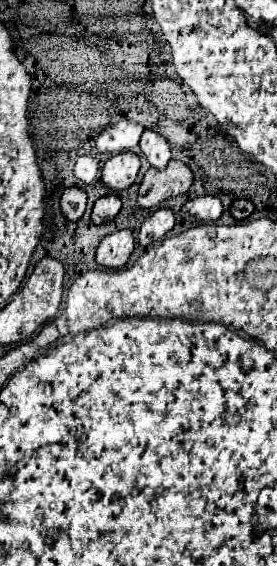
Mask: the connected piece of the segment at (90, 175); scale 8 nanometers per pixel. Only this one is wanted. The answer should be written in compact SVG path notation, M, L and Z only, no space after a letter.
M90 155L78 157L78 161L74 165L74 175L78 181L92 183L96 179L96 173L98 173L98 161L94 157L90 157Z

